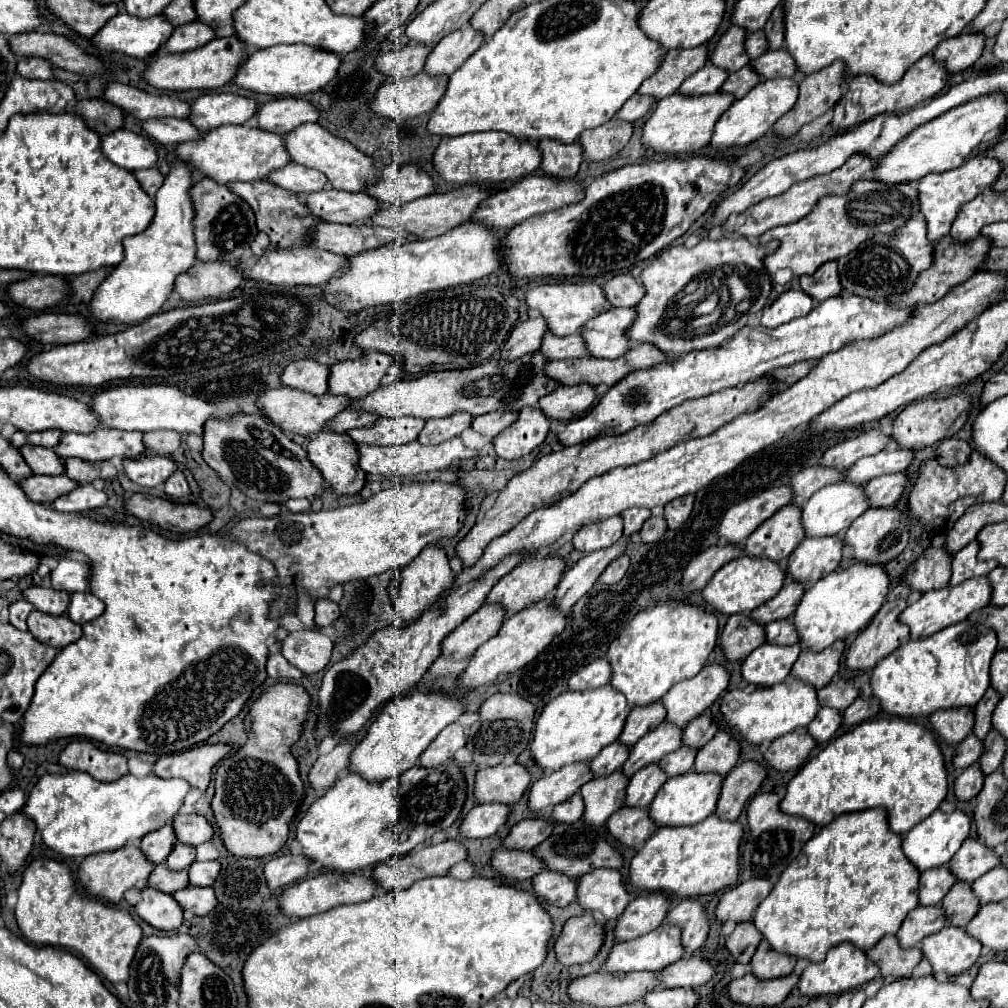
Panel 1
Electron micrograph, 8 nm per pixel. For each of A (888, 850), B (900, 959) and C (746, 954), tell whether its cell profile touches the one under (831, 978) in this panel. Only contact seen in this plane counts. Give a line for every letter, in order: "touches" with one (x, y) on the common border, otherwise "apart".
A: touches (836, 946)
B: touches (873, 962)
C: apart

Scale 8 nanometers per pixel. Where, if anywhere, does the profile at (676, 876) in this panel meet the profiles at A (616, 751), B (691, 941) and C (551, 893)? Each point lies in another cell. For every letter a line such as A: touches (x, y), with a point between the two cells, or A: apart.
A: apart
B: touches (689, 897)
C: apart

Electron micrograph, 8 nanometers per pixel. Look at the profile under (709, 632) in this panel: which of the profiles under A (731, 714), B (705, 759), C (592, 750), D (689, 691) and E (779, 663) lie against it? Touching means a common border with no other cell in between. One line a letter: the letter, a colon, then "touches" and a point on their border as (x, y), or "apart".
A: apart
B: apart
C: touches (622, 693)
D: touches (683, 679)
E: apart

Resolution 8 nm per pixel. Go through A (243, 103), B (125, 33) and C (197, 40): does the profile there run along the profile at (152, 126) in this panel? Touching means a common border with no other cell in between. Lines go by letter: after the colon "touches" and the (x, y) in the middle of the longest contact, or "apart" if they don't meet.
A: touches (195, 125)
B: apart
C: apart

